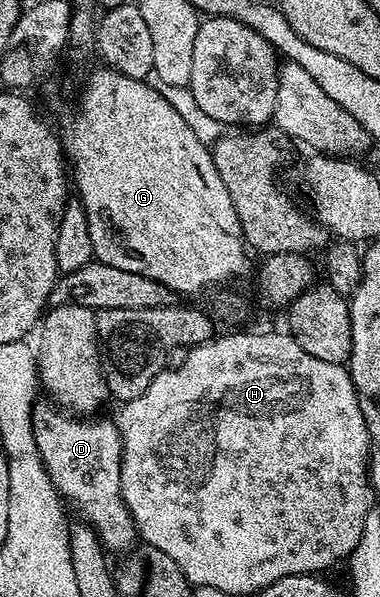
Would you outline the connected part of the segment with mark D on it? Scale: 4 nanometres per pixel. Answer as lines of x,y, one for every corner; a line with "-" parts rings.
36,400
31,418
33,439
37,439
37,451
45,463
49,479
60,498
70,508
72,505
83,516
80,518
98,535
108,554
126,554
126,549
136,544
137,530
121,495
123,440
118,424
114,420
76,419
58,404
43,400

